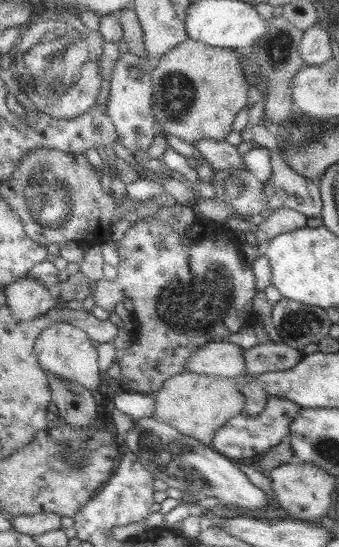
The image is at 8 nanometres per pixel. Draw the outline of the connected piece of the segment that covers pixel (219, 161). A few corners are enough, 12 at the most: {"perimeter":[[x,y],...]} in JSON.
{"perimeter":[[200,139],[195,147],[214,171],[246,169],[236,146]]}

